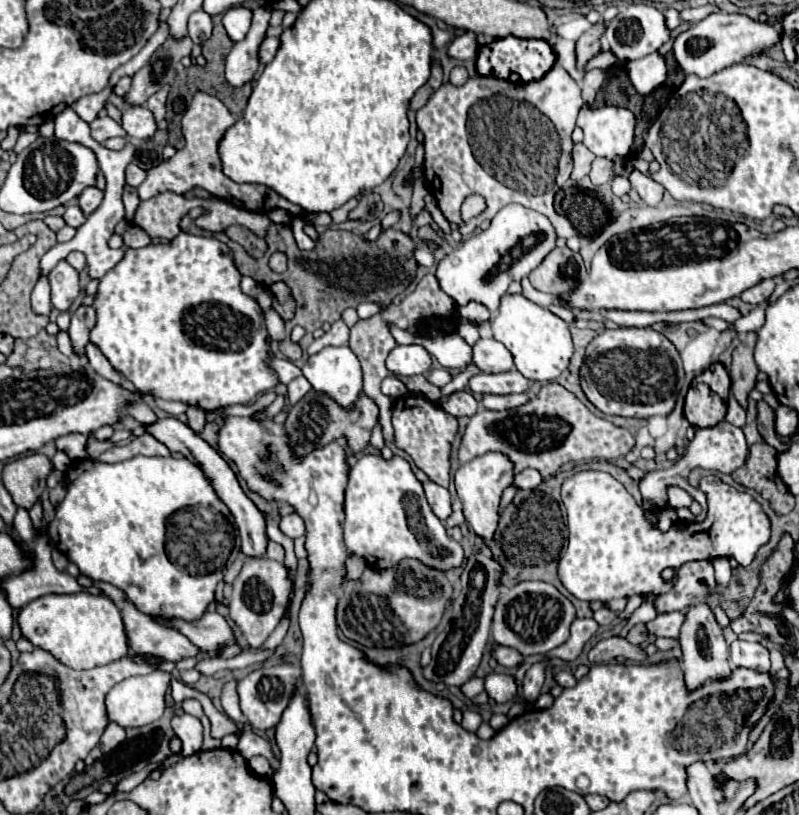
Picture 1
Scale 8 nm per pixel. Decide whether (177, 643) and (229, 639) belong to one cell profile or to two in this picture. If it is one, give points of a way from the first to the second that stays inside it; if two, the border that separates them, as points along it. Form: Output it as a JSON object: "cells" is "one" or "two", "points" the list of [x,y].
{"cells":"two","points":[[164,623],[169,627],[178,629],[194,644],[195,649],[199,650],[195,656],[176,663]]}

